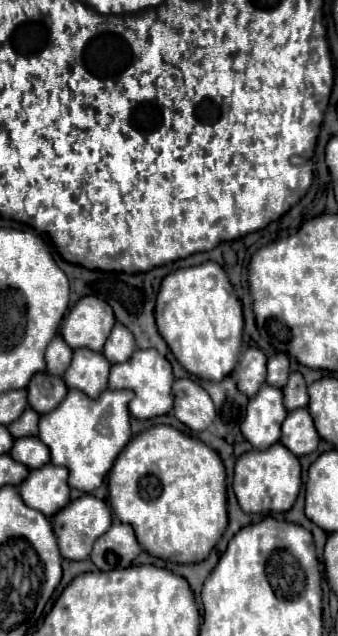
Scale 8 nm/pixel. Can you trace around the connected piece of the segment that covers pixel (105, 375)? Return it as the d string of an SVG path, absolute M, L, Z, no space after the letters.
M75 349L73 361L63 375L63 381L69 389L79 389L87 393L87 397L99 397L107 389L109 379L109 361L103 353L95 353L91 349Z

